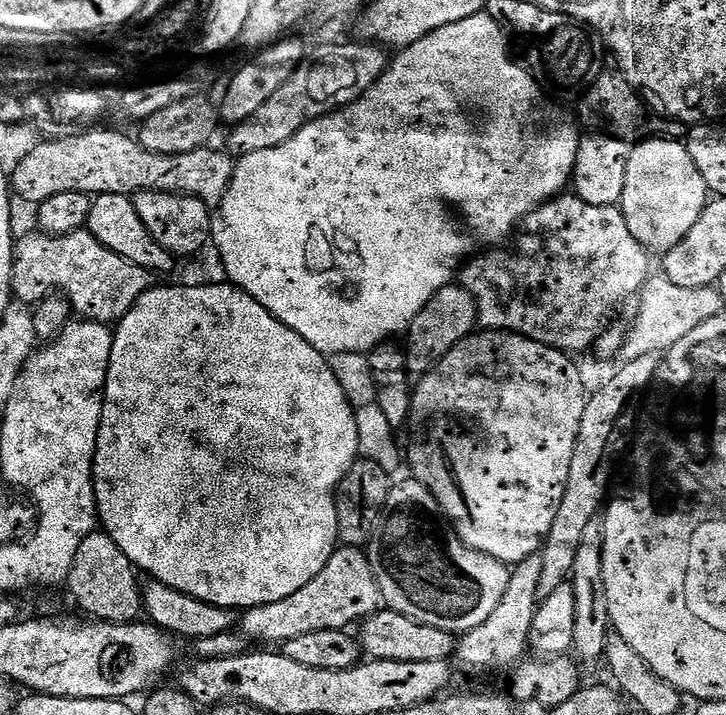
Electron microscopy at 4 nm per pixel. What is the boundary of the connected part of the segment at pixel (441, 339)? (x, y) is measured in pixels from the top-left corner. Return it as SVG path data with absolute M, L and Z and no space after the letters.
M460 284L442 288L419 312L408 328L404 342L407 368L411 375L421 376L432 370L454 346L471 335L479 321L479 308L473 296Z

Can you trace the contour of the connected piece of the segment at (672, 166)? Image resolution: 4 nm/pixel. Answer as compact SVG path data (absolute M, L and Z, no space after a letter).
M649 138L632 148L626 162L626 186L622 186L618 207L626 218L626 226L630 226L630 234L649 253L663 254L678 246L690 234L690 226L698 222L709 199L706 182L681 141Z

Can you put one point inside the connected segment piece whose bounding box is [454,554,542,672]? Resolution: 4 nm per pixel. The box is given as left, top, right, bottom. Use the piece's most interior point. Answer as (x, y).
(503, 638)

